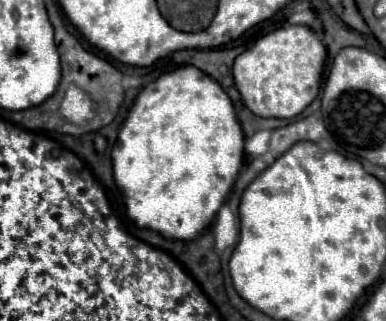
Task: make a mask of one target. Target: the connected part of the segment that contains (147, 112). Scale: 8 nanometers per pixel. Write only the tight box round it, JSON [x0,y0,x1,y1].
[113,65,243,239]

